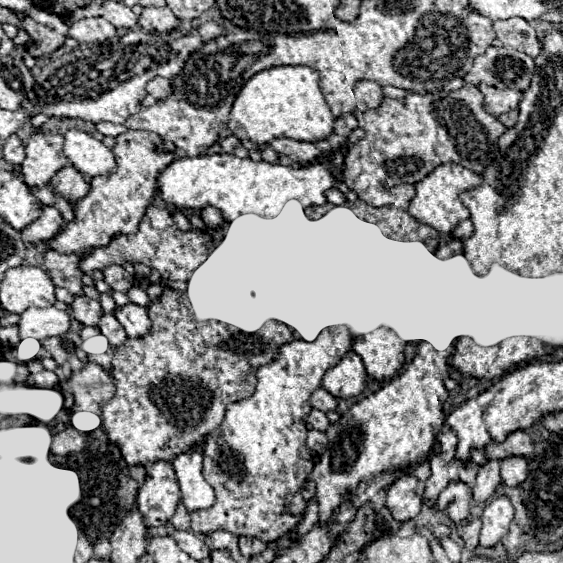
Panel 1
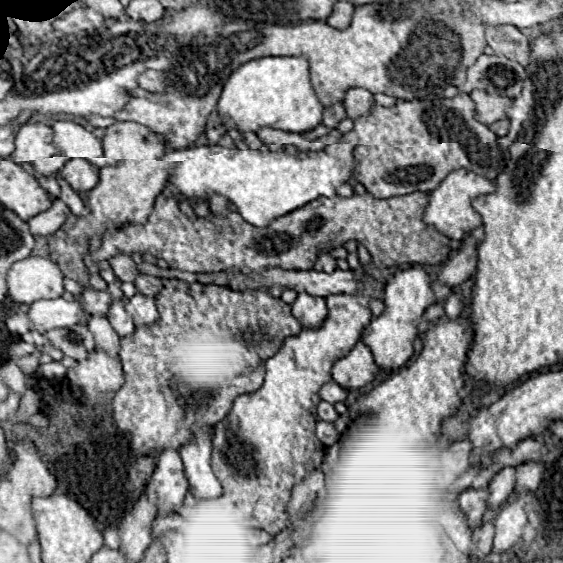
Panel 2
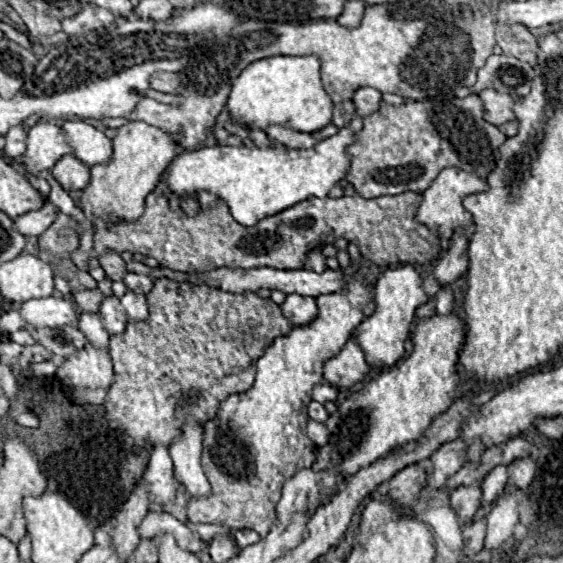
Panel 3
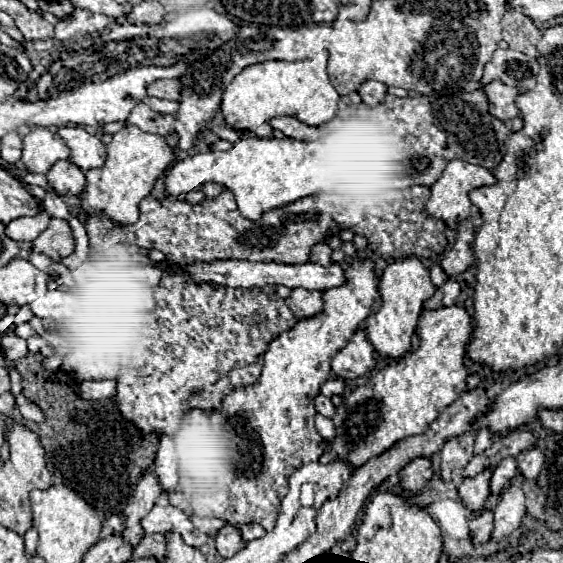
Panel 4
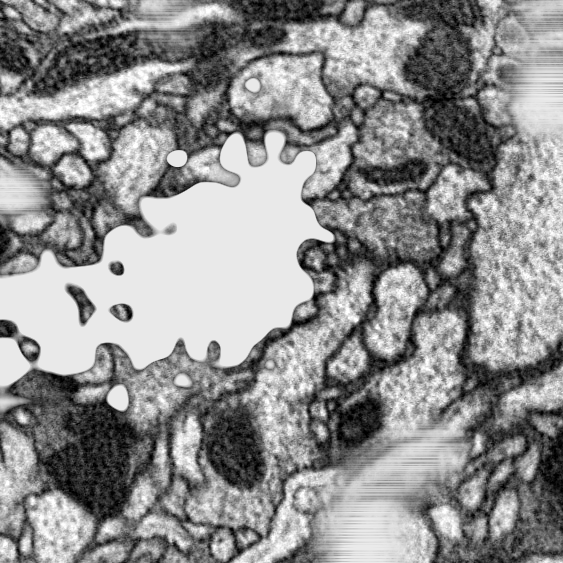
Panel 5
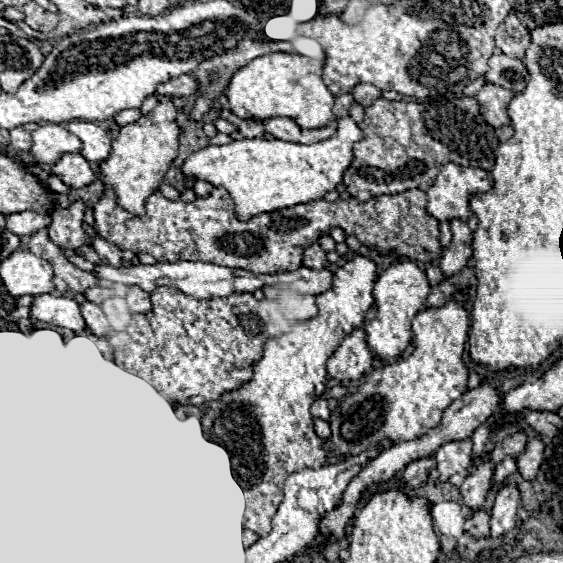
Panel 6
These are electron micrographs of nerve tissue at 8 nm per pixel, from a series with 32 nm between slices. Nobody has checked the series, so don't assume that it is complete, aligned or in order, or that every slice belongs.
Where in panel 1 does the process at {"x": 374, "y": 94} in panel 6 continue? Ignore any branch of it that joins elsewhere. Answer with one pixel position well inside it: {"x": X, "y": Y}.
{"x": 368, "y": 95}

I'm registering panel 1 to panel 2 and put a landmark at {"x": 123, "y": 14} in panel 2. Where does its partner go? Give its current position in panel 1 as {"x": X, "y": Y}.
{"x": 135, "y": 22}

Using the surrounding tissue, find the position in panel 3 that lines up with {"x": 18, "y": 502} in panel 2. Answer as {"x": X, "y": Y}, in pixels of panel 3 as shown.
{"x": 8, "y": 502}

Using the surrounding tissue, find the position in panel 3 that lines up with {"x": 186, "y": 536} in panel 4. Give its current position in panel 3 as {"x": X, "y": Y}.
{"x": 180, "y": 542}

